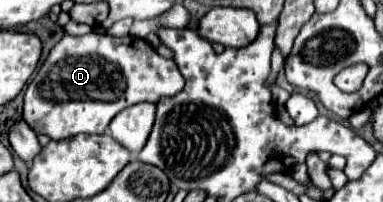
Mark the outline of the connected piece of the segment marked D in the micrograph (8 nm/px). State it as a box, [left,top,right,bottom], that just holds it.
[24,33,184,139]

